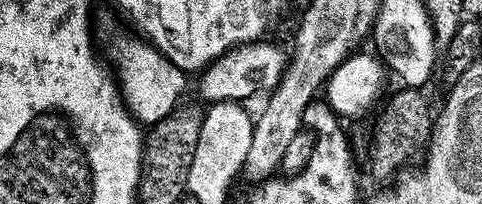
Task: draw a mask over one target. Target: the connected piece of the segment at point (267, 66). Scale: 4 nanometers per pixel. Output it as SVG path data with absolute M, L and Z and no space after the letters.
M268 41L238 45L229 49L200 74L199 93L205 103L214 101L247 101L257 93L269 93L277 88L282 75L289 65L290 52L285 48Z

